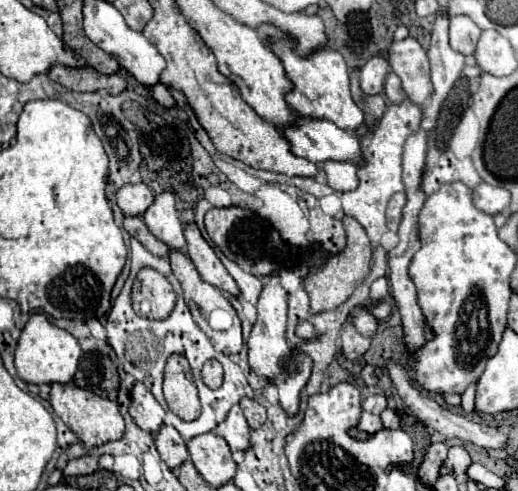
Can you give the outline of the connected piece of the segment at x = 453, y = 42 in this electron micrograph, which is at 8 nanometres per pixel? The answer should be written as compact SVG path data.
M452 16L450 18L450 46L468 56L476 52L476 44L480 40L482 30L468 16Z

